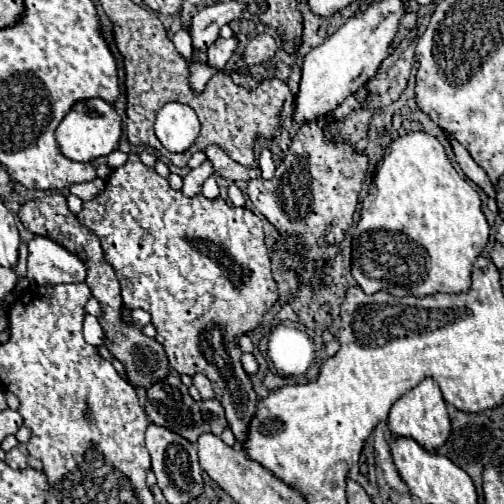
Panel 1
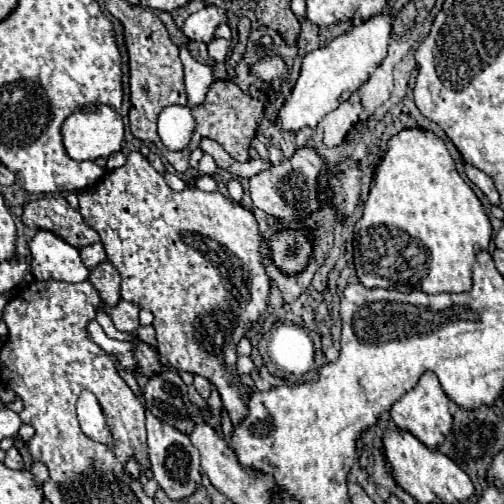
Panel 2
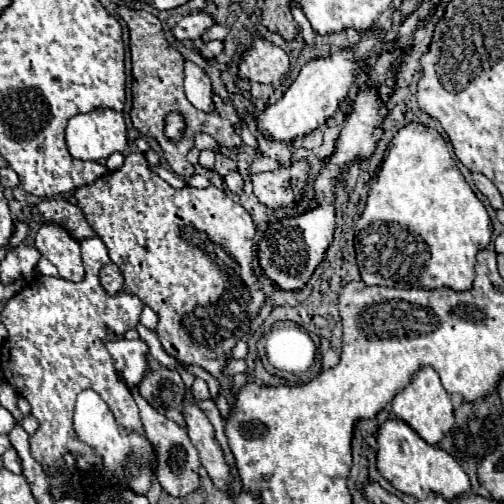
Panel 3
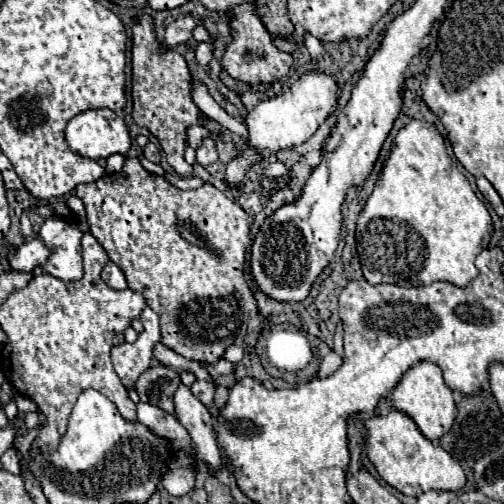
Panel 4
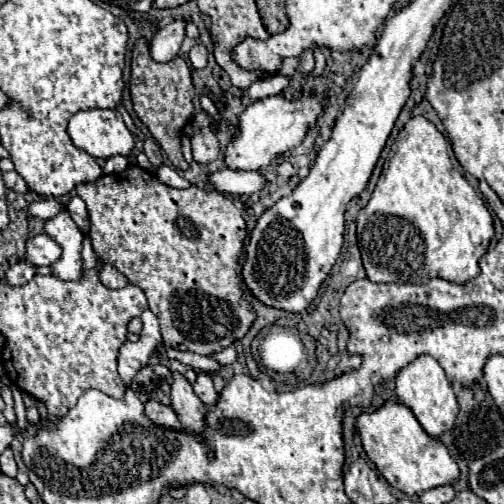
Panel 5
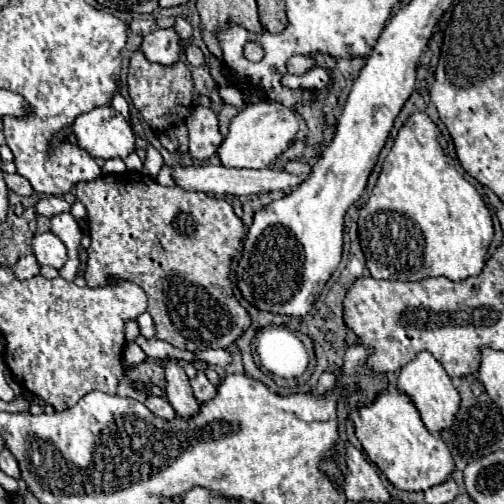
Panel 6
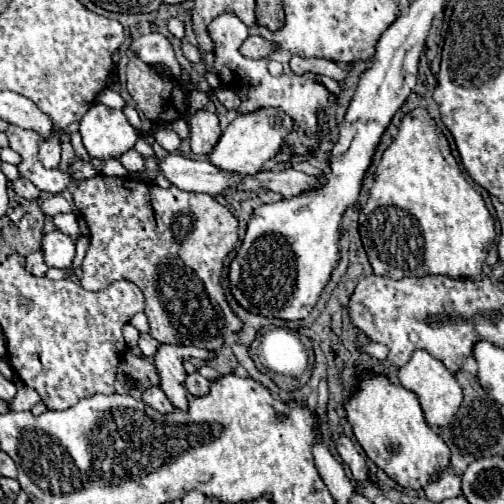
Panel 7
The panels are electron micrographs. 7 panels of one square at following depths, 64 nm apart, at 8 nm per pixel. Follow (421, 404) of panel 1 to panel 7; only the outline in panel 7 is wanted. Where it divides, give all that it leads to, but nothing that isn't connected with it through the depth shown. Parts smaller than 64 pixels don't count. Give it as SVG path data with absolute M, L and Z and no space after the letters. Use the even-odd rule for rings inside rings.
M416 350L412 354L412 358L408 360L408 364L404 364L398 372L400 376L400 384L408 390L412 390L422 404L424 410L424 418L432 428L442 428L446 426L452 416L458 412L460 404L462 404L462 388L456 382L454 374L434 356L430 356L426 350Z

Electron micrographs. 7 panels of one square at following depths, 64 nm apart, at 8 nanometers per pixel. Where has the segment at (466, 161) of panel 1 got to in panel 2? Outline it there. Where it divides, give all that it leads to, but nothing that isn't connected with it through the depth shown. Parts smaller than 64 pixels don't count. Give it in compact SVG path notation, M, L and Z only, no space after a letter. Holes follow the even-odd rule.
M466 166L466 176L486 194L486 198L490 200L492 206L500 204L500 194L498 194L498 190L496 190L496 186L494 186L494 182L490 180L488 174L484 174L482 170L478 170L474 166Z

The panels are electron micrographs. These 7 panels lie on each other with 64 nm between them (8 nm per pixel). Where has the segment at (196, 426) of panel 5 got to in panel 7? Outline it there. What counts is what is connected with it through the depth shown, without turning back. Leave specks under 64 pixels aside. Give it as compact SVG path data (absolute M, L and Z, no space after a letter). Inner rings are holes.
M160 344L154 354L154 366L160 376L160 388L164 390L166 398L176 408L188 408L188 390L184 388L186 372L182 362L186 358L210 358L208 350L200 350L196 346L176 346L176 344Z

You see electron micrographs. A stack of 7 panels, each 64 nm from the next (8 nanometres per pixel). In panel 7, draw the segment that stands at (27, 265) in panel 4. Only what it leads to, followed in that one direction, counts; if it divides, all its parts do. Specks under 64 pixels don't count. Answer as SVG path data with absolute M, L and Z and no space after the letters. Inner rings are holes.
M54 230L44 236L42 250L44 250L44 262L50 268L70 268L76 254L76 242L68 234Z

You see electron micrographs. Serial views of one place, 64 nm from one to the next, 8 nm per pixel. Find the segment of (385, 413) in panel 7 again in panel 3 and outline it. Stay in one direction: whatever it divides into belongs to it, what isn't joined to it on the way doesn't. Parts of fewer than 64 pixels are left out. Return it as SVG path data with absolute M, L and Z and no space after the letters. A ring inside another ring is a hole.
M388 418L376 432L376 466L378 472L398 490L414 498L426 498L430 492L442 494L446 500L452 500L470 490L468 474L462 466L438 446L424 442L404 420Z

